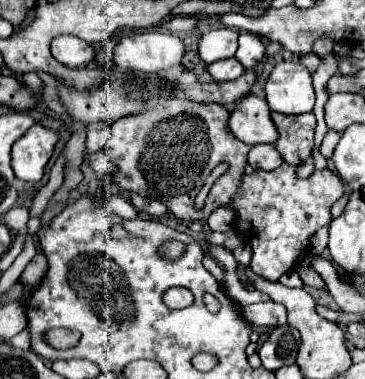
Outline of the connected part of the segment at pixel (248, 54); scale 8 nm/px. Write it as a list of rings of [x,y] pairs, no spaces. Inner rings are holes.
[[[240,33],[236,59],[244,65],[244,69],[246,71],[254,69],[260,61],[264,61],[264,57],[266,57],[266,49],[260,37],[254,37],[254,33]]]

